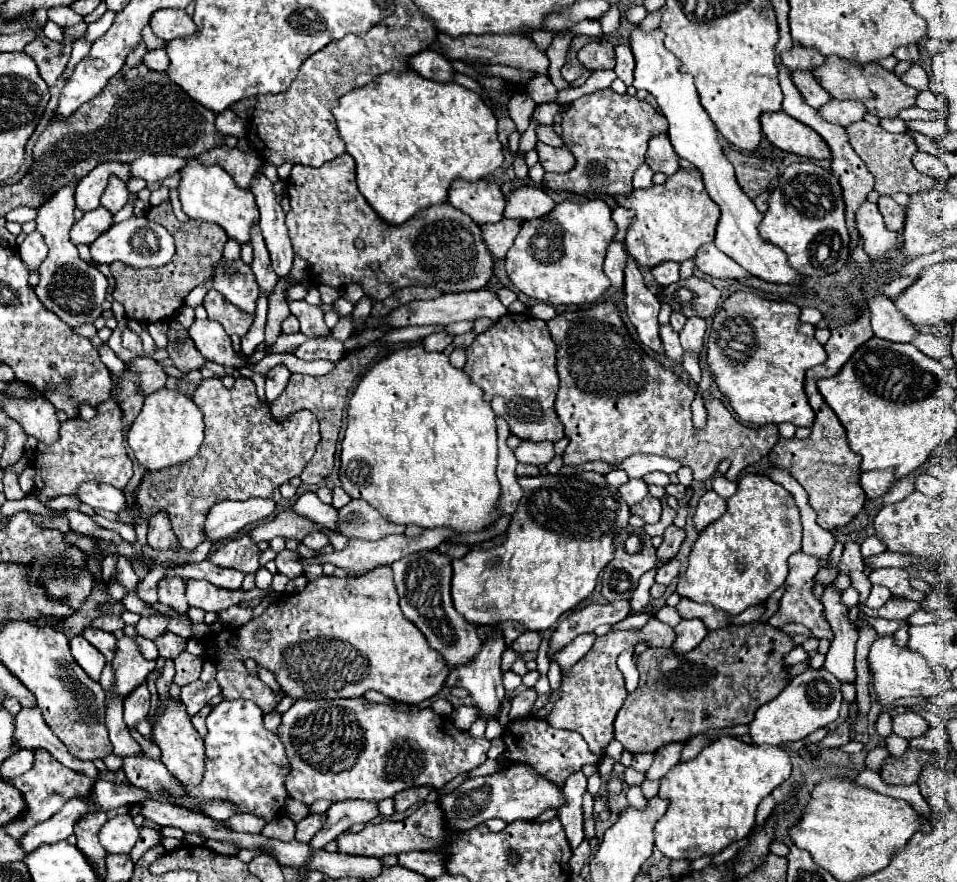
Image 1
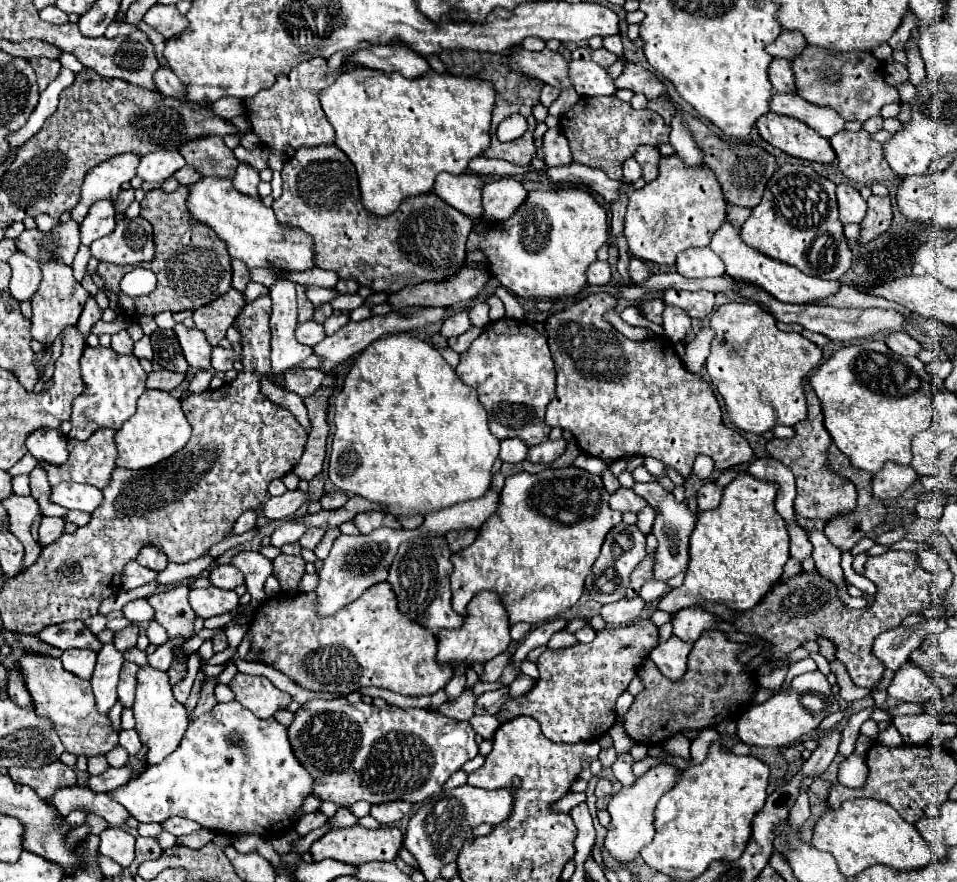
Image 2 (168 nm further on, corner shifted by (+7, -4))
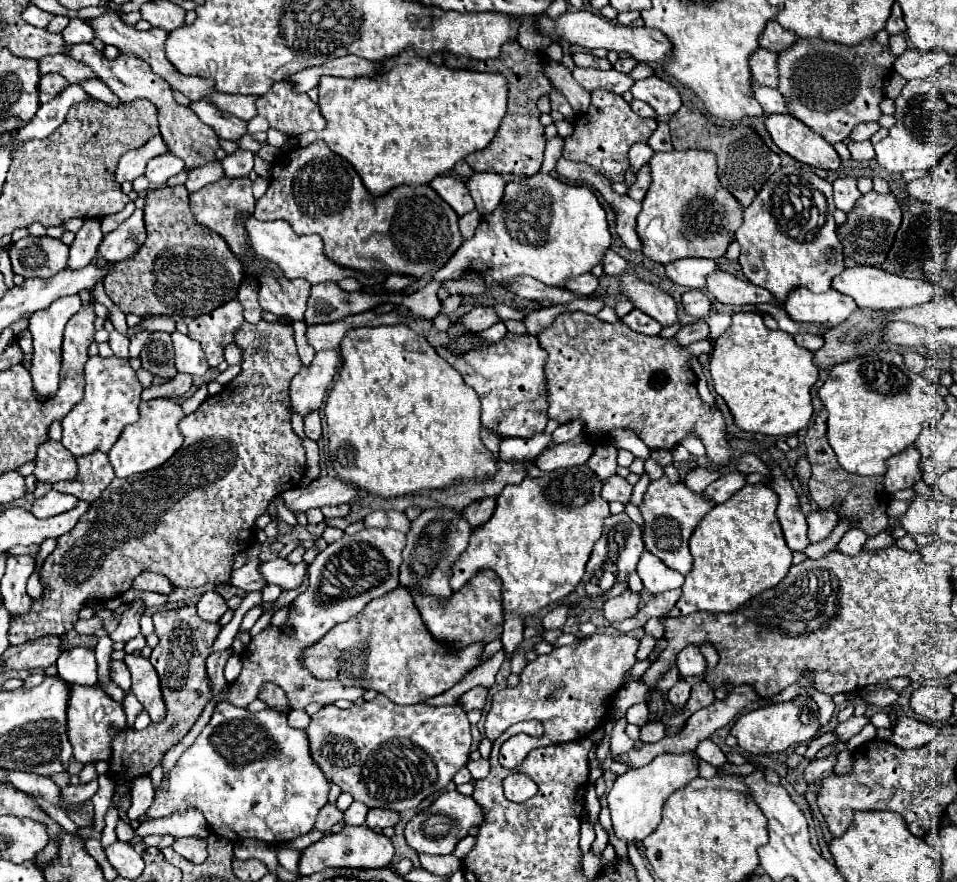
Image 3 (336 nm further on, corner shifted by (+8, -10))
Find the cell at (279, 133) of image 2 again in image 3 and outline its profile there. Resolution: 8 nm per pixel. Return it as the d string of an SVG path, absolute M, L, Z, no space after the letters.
M287 80L273 84L265 96L259 96L257 112L269 120L271 128L289 136L325 128L319 106L307 94L295 94Z

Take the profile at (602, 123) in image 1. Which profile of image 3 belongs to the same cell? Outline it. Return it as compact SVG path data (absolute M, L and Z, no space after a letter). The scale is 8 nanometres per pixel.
M597 90L591 96L591 108L587 114L577 114L575 116L575 132L571 138L565 140L565 150L563 158L575 160L575 162L585 162L593 168L597 168L609 182L623 182L625 172L629 168L629 158L627 152L633 142L639 140L649 140L653 130L657 128L655 118L641 118L635 114L629 106L629 102L623 100L623 96Z

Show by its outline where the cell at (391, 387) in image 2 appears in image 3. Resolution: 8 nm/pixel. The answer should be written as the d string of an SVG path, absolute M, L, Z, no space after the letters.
M407 324L347 330L341 342L341 360L343 366L339 370L339 380L325 402L325 418L329 456L343 482L353 482L381 498L395 498L419 490L447 488L455 482L479 480L497 470L497 460L481 458L479 396L463 382L461 374Z

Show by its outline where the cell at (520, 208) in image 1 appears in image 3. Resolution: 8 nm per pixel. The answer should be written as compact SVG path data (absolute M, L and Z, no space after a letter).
M473 172L467 180L467 188L471 192L471 198L475 200L479 214L489 214L503 198L505 180L495 172Z

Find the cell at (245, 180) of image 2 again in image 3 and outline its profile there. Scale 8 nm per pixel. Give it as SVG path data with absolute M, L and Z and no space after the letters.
M239 148L237 152L227 154L221 160L221 166L223 166L227 178L245 178L253 170L253 152Z

